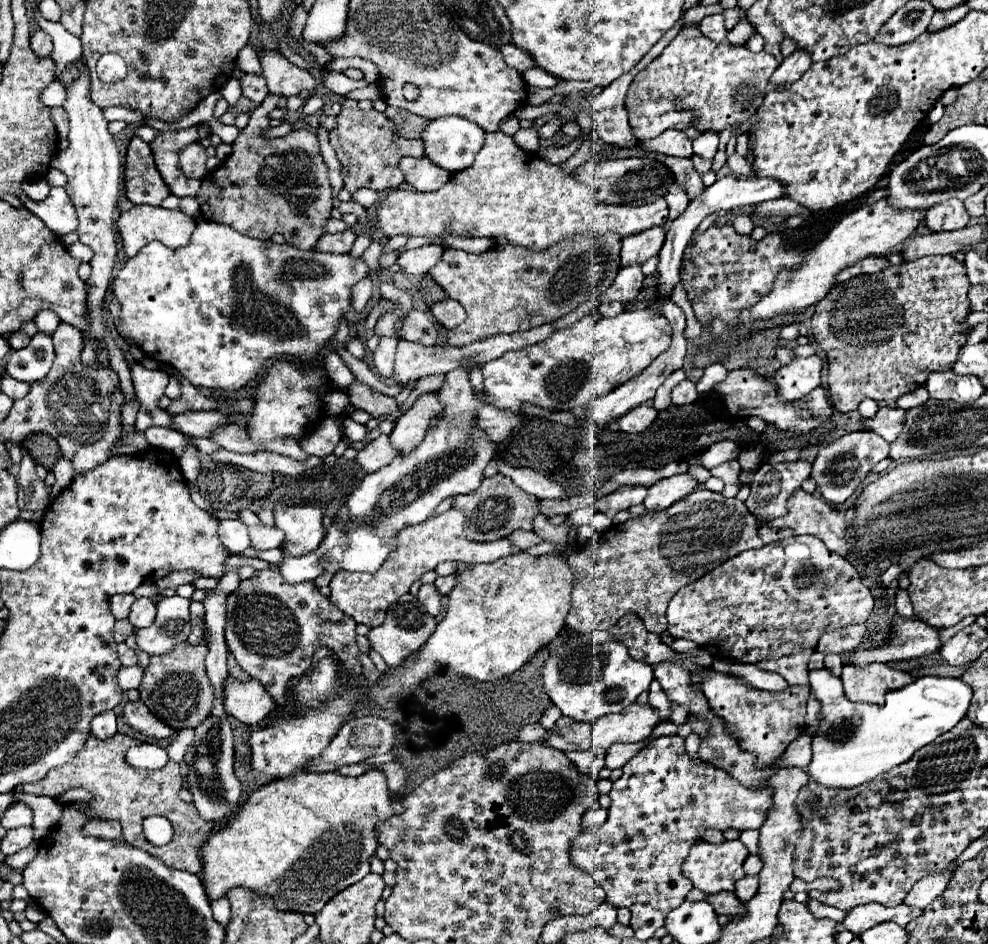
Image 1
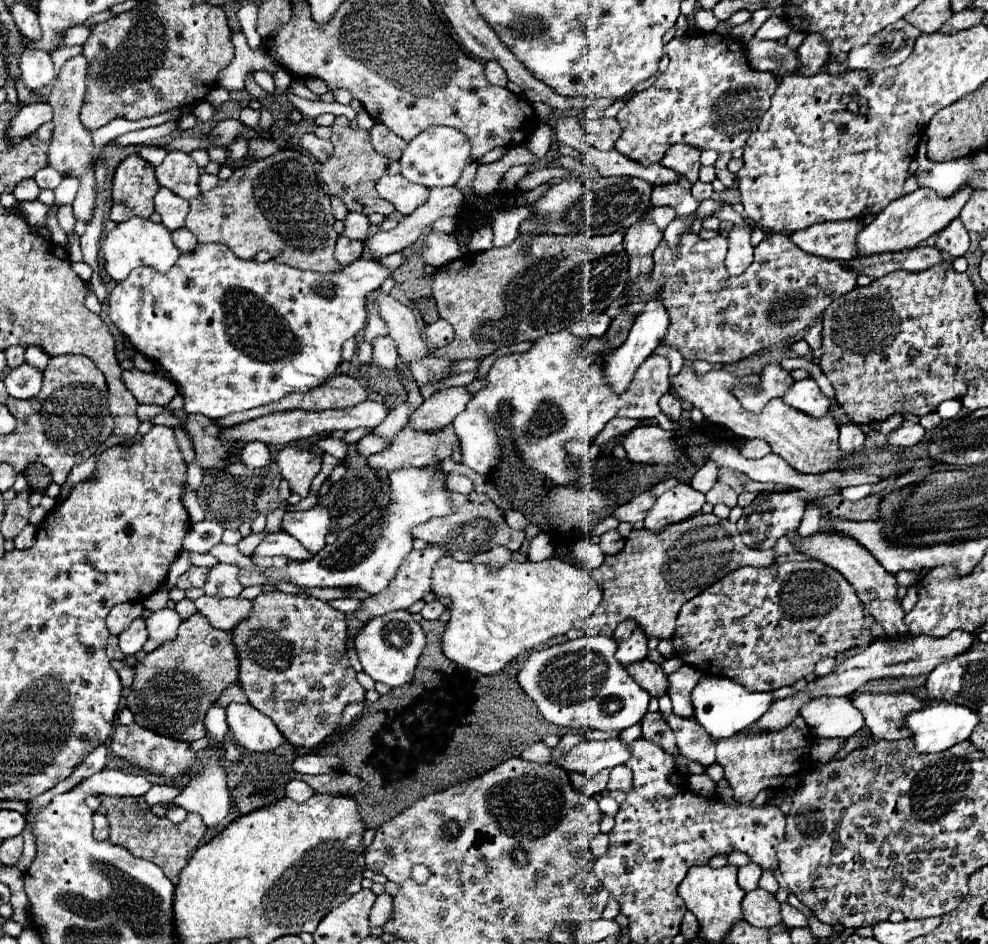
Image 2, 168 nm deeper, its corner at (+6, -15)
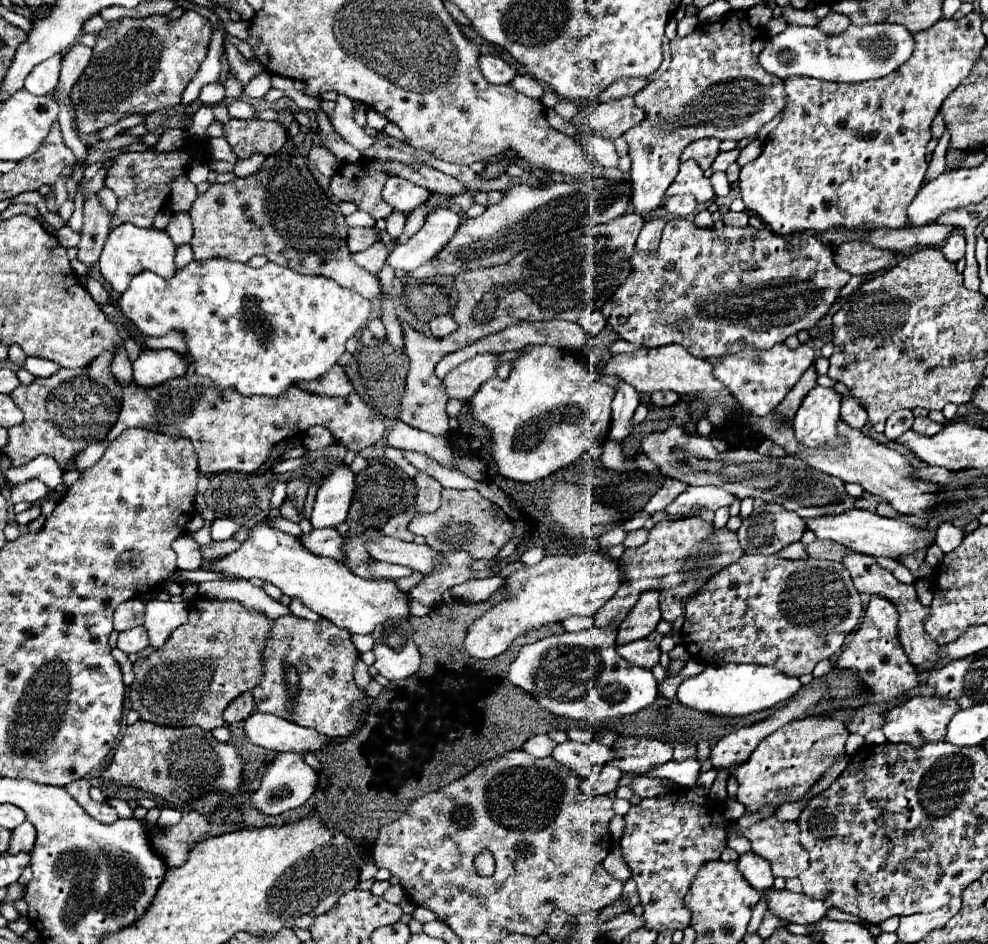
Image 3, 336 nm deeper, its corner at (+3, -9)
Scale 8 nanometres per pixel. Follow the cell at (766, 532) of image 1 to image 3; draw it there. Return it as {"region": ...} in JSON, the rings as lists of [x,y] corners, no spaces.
{"region":[[[815,539],[813,545],[807,545],[807,555],[809,557],[817,557],[817,559],[835,559],[835,561],[841,561],[843,553],[845,553],[845,547],[833,543],[833,541]]]}

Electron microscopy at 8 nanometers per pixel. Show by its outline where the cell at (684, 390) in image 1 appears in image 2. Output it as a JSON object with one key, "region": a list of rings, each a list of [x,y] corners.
{"region":[[[666,393],[666,395],[660,399],[660,409],[662,409],[668,417],[678,419],[680,413],[682,413],[682,403],[680,403],[672,393]]]}

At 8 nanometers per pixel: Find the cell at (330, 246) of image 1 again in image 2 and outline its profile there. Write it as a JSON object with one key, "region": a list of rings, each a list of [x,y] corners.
{"region":[[[340,237],[338,243],[336,243],[336,251],[334,251],[334,257],[338,259],[338,263],[352,263],[356,259],[360,259],[362,255],[362,249],[364,249],[364,243],[362,241],[352,241],[348,237]]]}

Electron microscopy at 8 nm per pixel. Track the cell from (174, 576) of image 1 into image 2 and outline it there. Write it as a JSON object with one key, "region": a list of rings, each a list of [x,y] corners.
{"region":[[[190,567],[176,583],[180,589],[190,589],[190,587],[204,587],[206,577],[208,577],[208,567]]]}

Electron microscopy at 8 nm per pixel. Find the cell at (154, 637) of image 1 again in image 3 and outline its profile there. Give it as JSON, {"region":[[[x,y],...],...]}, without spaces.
{"region":[[[153,599],[145,605],[143,627],[147,629],[151,647],[155,649],[163,647],[171,631],[183,625],[185,621],[187,621],[187,603],[183,601],[173,603],[173,601]]]}

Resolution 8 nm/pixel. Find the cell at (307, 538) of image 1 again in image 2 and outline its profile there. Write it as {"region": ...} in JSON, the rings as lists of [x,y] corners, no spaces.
{"region":[[[318,501],[308,511],[296,511],[286,513],[282,519],[284,531],[296,537],[308,551],[318,553],[326,545],[326,535],[330,533],[330,511],[322,501]]]}

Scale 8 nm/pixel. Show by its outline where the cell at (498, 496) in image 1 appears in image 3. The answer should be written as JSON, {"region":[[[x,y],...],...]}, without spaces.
{"region":[[[443,489],[441,507],[435,513],[415,517],[409,529],[423,535],[427,545],[437,551],[469,551],[475,559],[493,559],[515,537],[515,525],[501,507],[483,499],[477,491],[459,489]]]}

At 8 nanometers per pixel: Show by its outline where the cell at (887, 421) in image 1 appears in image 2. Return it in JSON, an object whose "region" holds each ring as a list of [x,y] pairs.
{"region":[[[904,421],[900,429],[892,431],[888,435],[888,443],[890,445],[896,445],[896,447],[910,447],[910,445],[916,445],[922,441],[924,437],[924,427],[918,425],[918,423],[912,423],[912,421]]]}

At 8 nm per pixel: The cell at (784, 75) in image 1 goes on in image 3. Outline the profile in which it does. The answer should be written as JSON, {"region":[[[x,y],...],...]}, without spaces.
{"region":[[[829,13],[825,19],[819,21],[819,29],[825,31],[825,35],[837,35],[841,31],[845,31],[847,27],[851,25],[849,17],[847,15],[841,15],[841,13]]]}

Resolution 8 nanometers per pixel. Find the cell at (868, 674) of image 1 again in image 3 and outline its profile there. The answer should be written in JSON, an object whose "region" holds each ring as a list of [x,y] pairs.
{"region":[[[911,697],[905,703],[883,713],[883,733],[891,743],[909,743],[919,747],[923,741],[941,741],[953,713],[959,711],[955,701],[941,701],[939,697]]]}

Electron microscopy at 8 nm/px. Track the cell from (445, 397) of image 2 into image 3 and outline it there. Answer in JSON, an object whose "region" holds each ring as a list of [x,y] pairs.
{"region":[[[485,353],[485,355],[475,355],[473,359],[455,367],[443,379],[447,397],[459,399],[459,401],[469,401],[473,397],[473,393],[483,385],[483,381],[495,377],[497,365],[499,365],[497,355]]]}

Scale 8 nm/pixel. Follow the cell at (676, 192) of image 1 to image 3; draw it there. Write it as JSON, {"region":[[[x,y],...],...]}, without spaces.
{"region":[[[693,159],[681,163],[681,169],[675,181],[667,189],[667,197],[685,195],[685,193],[691,193],[697,199],[697,203],[707,203],[715,197],[711,181],[703,175],[703,171],[699,169],[699,165]]]}

